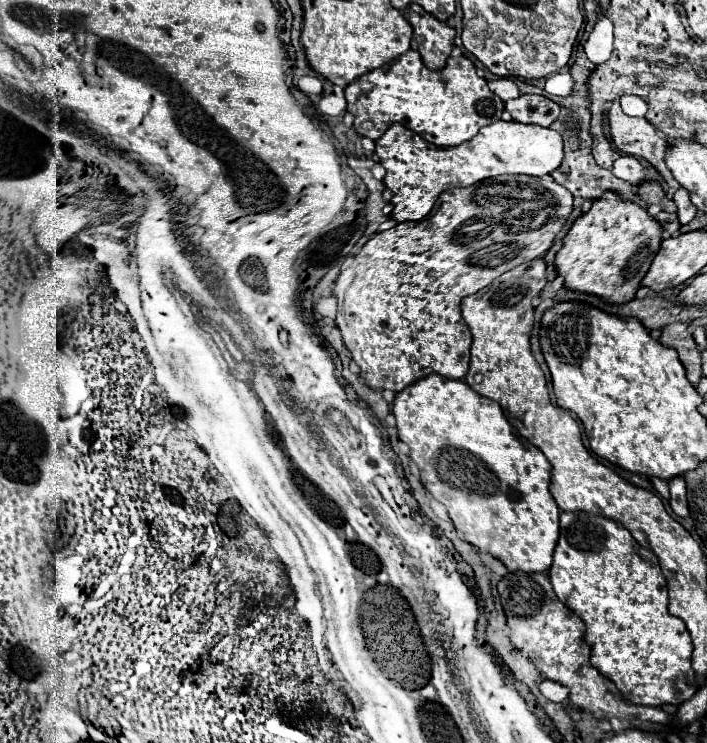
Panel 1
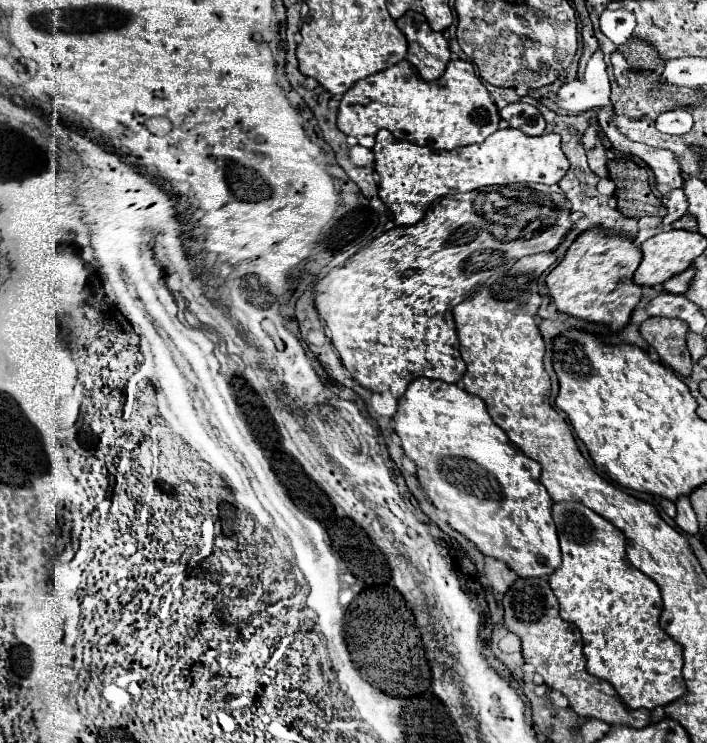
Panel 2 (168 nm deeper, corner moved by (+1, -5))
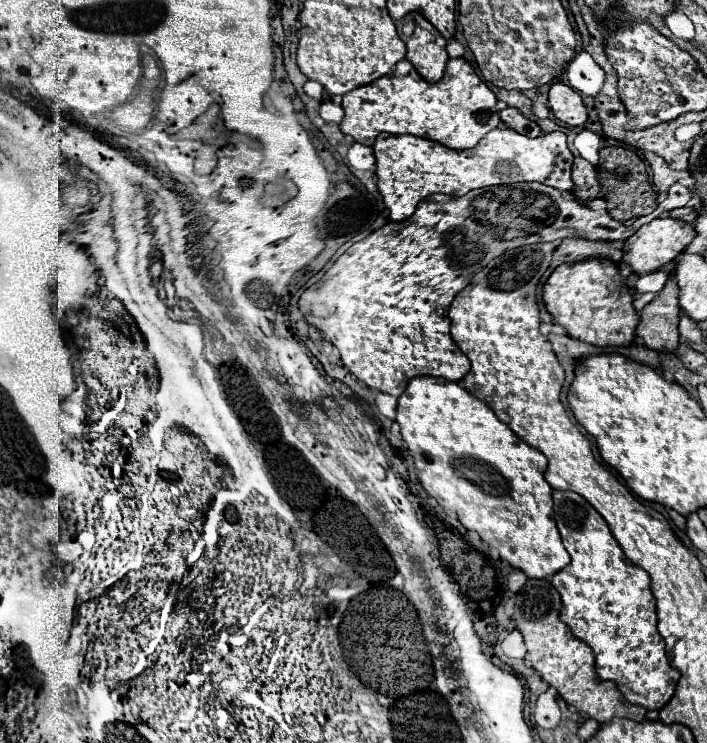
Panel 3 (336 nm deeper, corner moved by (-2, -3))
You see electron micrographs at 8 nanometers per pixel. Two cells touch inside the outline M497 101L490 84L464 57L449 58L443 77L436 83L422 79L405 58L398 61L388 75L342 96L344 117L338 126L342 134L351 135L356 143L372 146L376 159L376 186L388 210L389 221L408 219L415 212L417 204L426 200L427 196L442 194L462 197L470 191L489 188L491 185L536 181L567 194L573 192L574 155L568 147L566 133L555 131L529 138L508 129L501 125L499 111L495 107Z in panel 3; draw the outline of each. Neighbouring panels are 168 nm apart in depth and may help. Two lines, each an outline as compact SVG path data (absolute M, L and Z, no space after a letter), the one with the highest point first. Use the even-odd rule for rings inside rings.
M464 57L460 59L449 58L443 77L436 83L429 83L422 79L413 65L405 58L398 61L393 71L388 75L367 84L367 86L348 91L342 96L344 117L338 126L342 134L351 135L356 143L363 143L367 146L372 146L376 137L384 132L386 135L409 134L414 135L414 137L424 137L424 139L436 141L436 143L453 150L472 149L486 133L501 127L499 111L495 107L497 101L497 96L490 84L485 82L477 69Z
M504 125L486 133L472 149L464 150L448 149L424 137L386 135L383 132L372 145L376 159L376 186L388 210L389 221L395 222L408 219L421 200L434 194L462 197L470 191L489 188L491 185L534 181L570 194L574 189L574 155L567 143L567 135L563 131L529 138Z

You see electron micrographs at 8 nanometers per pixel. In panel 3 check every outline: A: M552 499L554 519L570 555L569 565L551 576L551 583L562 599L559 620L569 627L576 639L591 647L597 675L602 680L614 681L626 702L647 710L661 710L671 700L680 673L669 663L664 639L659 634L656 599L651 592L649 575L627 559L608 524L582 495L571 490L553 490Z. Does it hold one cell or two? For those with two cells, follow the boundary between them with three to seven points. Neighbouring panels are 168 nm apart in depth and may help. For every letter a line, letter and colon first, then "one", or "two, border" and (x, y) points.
A: one

